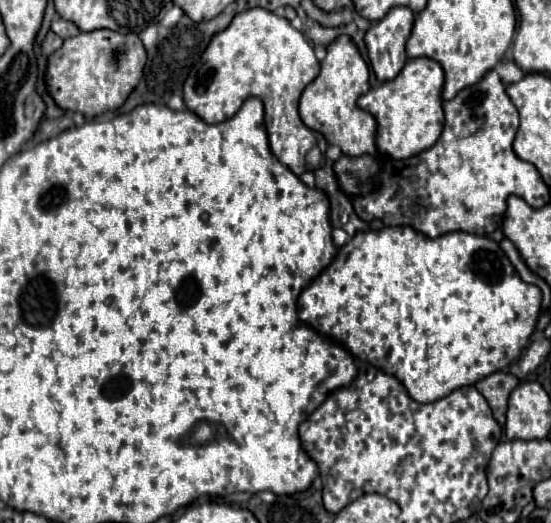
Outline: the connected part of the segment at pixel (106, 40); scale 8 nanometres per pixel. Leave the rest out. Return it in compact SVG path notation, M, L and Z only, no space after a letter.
M94 30L94 32L80 32L78 36L66 38L62 48L56 50L54 54L48 56L48 66L46 66L46 90L62 110L70 112L80 112L84 118L94 118L104 112L112 112L120 108L128 94L136 88L136 84L142 78L146 64L146 50L138 38L138 34L118 34L112 30Z

